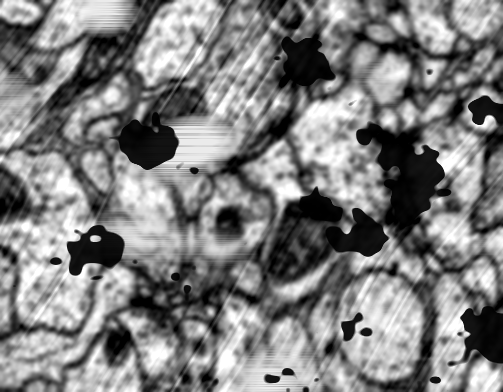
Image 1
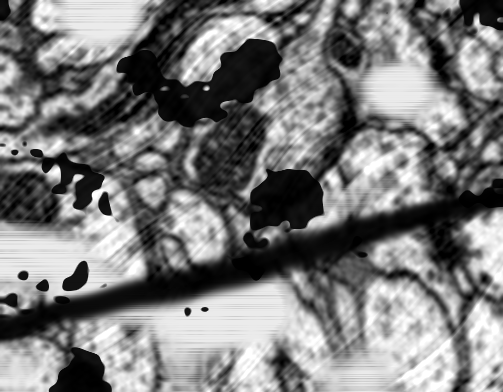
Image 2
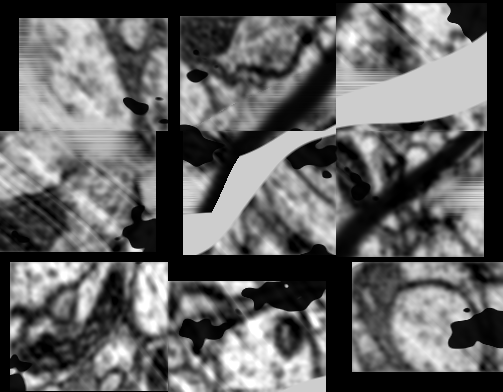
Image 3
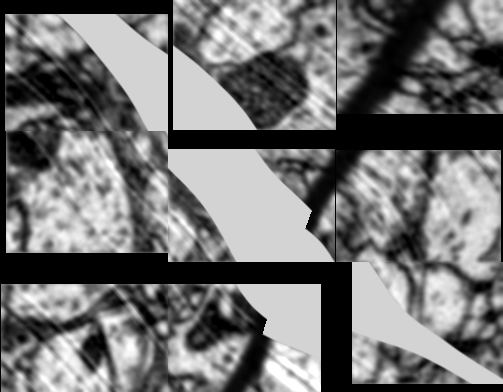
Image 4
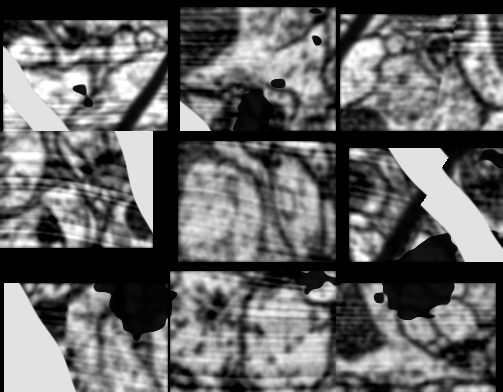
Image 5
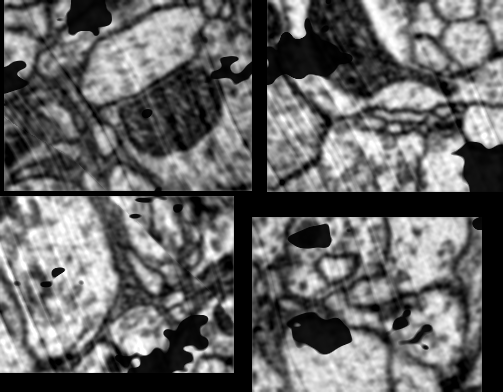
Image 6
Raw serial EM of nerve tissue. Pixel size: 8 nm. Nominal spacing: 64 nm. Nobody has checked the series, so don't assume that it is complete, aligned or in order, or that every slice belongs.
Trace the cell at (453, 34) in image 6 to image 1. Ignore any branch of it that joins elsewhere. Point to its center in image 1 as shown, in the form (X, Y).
(478, 14)

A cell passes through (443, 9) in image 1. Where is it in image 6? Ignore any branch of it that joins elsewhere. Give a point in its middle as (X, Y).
(427, 53)

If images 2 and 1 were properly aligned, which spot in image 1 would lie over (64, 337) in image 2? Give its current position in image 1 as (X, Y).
(55, 390)

